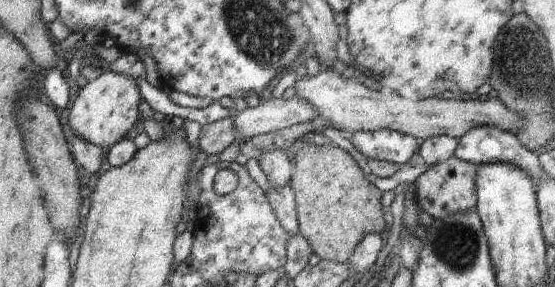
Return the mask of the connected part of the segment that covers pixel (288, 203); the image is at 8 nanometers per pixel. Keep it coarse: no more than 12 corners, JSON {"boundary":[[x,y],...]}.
{"boundary":[[290,184],[267,197],[288,234],[299,234],[297,203]]}

